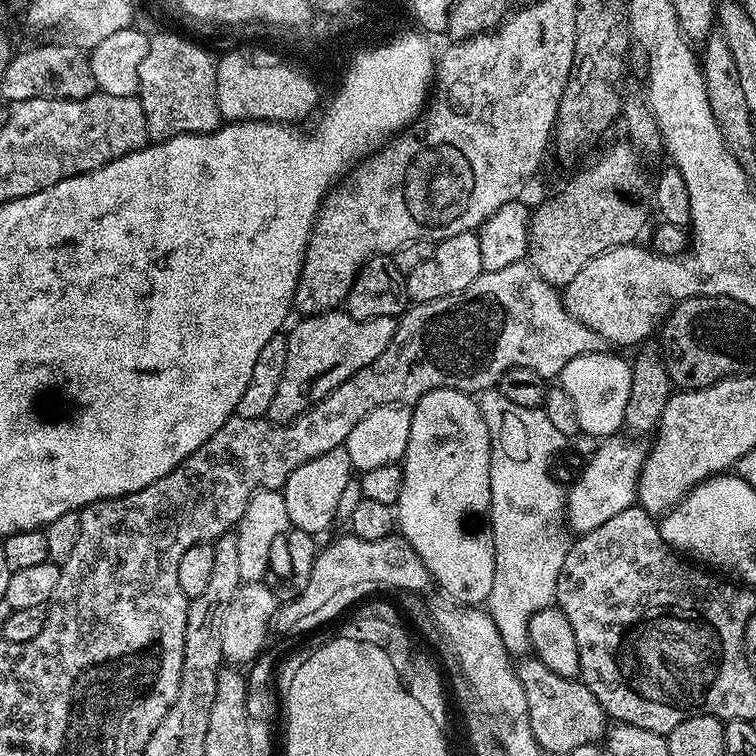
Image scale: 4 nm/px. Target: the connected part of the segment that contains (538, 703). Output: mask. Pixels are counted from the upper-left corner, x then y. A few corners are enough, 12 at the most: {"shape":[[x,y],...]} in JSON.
{"shape":[[521,659],[530,730],[545,753],[605,739],[583,680]]}

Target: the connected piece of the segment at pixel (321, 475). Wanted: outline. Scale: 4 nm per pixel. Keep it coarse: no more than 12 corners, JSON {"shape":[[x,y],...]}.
{"shape":[[347,447],[310,458],[282,489],[292,528],[321,534],[354,476]]}

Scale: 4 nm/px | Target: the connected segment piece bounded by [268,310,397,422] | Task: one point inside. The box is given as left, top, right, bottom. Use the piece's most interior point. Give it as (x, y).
(323, 350)

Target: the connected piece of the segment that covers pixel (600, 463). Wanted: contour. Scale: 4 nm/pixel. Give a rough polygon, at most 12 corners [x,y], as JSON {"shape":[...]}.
{"shape":[[617,434],[566,492],[573,533],[637,503],[646,448]]}

